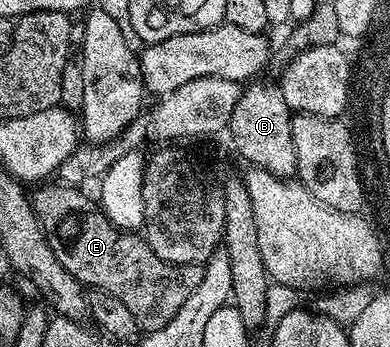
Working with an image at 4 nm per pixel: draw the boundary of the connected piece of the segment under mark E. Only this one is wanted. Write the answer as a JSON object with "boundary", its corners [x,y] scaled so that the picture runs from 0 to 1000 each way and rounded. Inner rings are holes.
{"boundary":[[[133,527],[85,542],[92,548],[79,548],[77,571],[149,758],[159,758],[159,769],[169,769],[169,781],[179,781],[179,793],[190,793],[190,804],[200,804],[226,833],[259,833],[295,850],[344,905],[344,919],[354,919],[362,951],[387,954],[426,942],[426,931],[436,931],[436,919],[456,908],[456,885],[467,885],[467,873],[477,873],[490,841],[508,827],[510,810],[521,804],[521,772],[508,764],[438,764],[405,746],[405,735],[395,735],[367,680],[315,669],[290,651],[249,582],[238,571],[233,579],[213,556],[213,542],[162,527],[123,530]]]}

